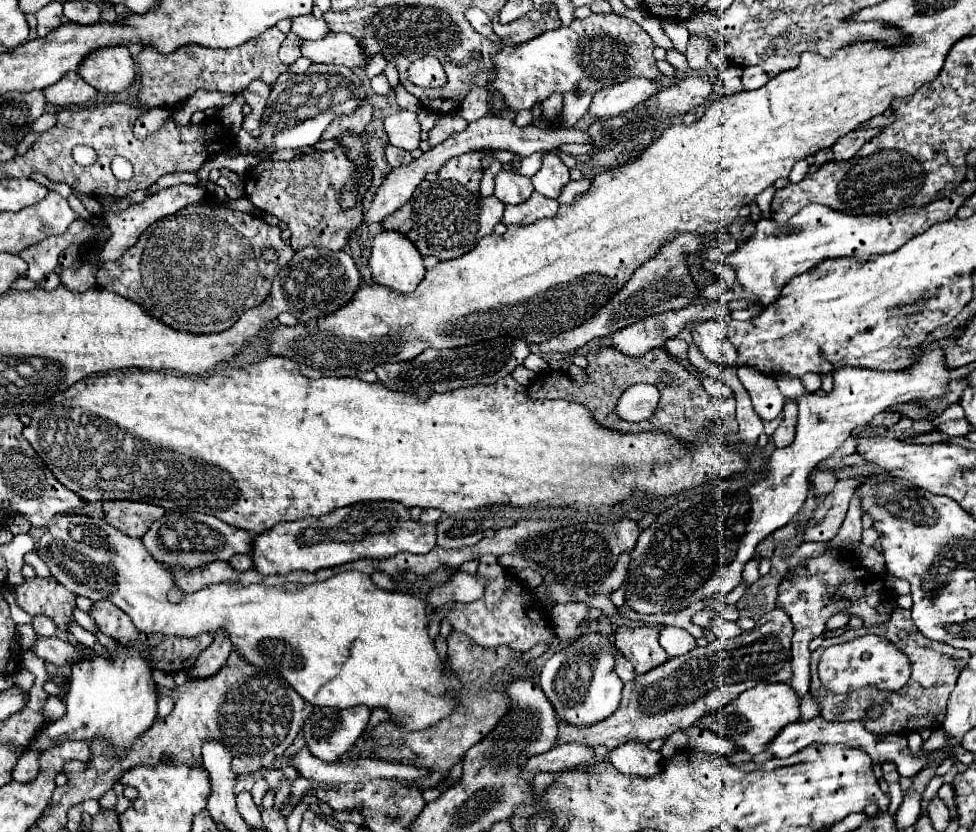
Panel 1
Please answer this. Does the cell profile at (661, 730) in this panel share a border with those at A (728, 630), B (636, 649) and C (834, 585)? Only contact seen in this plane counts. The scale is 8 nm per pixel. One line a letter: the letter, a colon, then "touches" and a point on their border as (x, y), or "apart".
A: touches (729, 638)
B: touches (653, 668)
C: touches (791, 640)

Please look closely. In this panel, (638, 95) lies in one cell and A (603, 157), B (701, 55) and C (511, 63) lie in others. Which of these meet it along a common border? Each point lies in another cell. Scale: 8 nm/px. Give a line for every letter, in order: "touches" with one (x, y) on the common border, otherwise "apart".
A: touches (632, 108)
B: apart
C: touches (628, 78)

